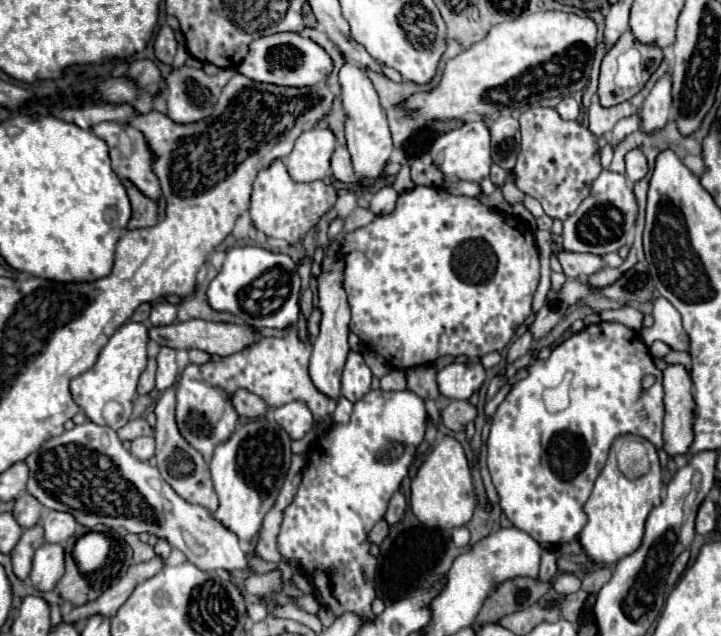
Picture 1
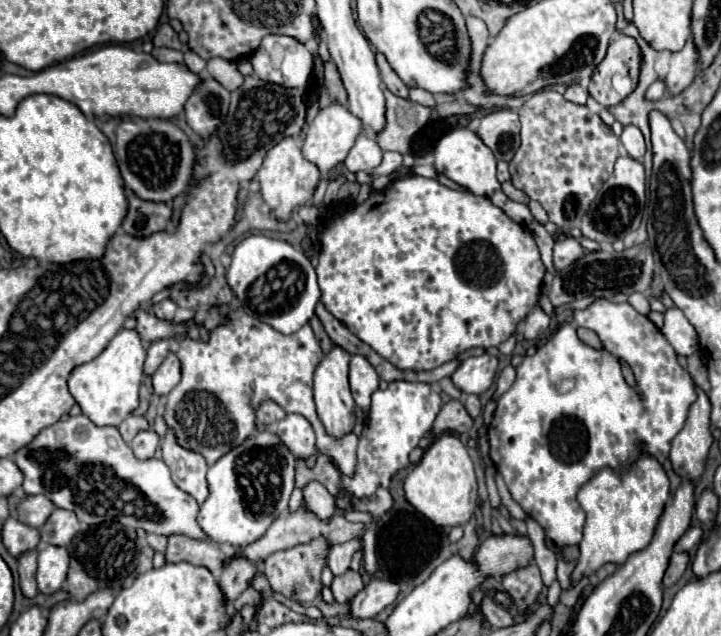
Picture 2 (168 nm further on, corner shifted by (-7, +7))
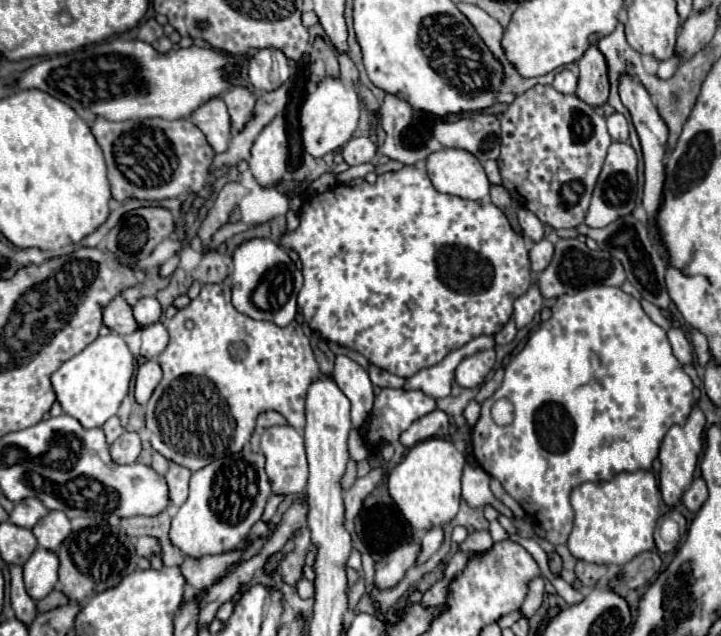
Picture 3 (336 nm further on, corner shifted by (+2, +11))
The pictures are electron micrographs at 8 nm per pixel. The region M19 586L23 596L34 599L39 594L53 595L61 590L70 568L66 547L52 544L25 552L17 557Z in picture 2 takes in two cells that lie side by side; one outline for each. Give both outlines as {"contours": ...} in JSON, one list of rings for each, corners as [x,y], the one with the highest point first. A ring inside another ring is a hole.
{"contours":[[[[52,544],[41,545],[38,549],[36,584],[39,594],[53,595],[61,590],[70,568],[70,557],[66,547]]],[[[38,549],[25,552],[17,557],[19,586],[23,596],[27,599],[38,597],[39,590],[36,584],[36,570],[38,566]]]]}

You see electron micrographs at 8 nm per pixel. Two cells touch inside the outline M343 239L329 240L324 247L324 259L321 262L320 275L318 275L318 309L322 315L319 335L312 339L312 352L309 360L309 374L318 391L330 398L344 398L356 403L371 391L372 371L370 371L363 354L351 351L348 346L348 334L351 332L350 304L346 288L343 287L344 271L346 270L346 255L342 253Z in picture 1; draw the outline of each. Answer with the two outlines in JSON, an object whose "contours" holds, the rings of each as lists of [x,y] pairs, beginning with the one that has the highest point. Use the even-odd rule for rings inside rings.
{"contours":[[[[343,239],[329,240],[324,247],[324,259],[321,262],[320,275],[318,275],[318,309],[322,315],[319,335],[312,339],[312,352],[309,360],[309,374],[318,391],[330,398],[341,396],[341,376],[348,352],[348,334],[351,332],[349,325],[351,320],[350,304],[346,288],[343,287],[344,271],[346,270],[346,255],[342,253]]],[[[358,351],[348,352],[341,376],[341,396],[353,404],[356,403],[371,391],[373,377],[363,354]]]]}

